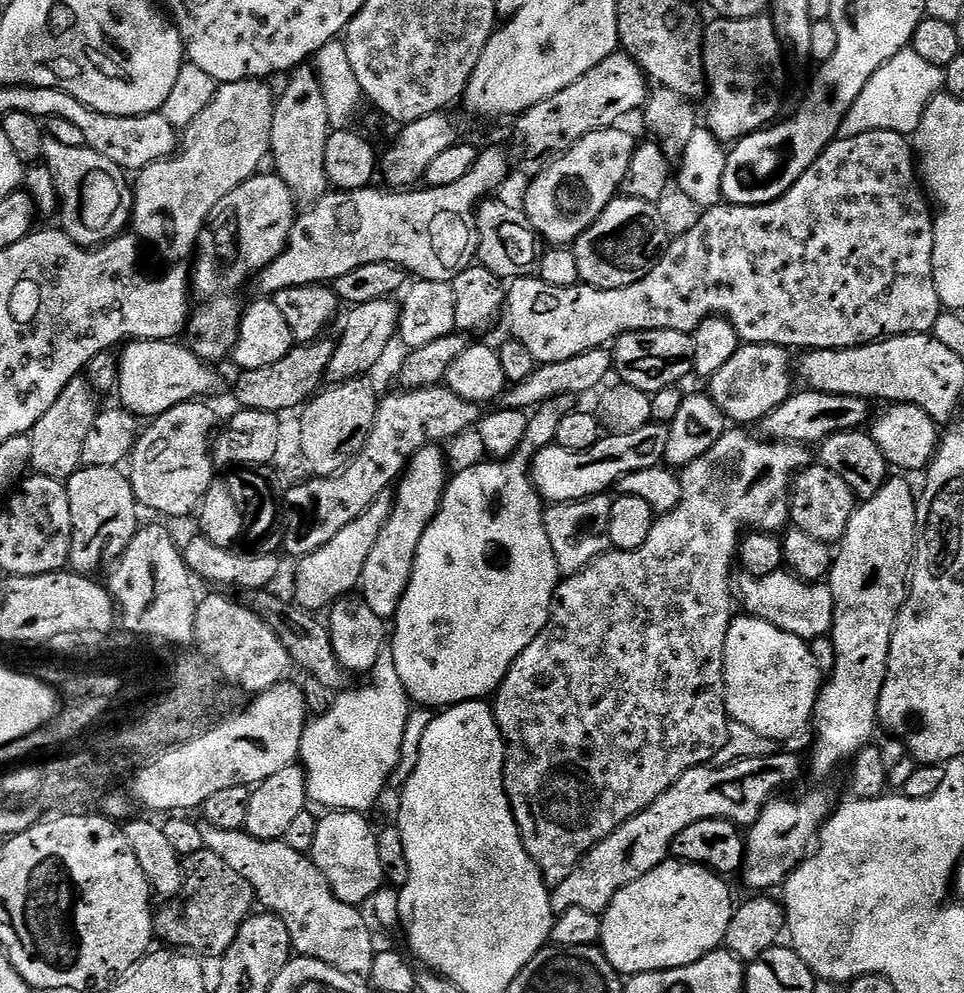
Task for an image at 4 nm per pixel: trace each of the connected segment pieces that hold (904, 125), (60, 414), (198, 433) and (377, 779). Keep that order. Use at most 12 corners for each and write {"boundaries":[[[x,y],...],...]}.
{"boundaries":[[[899,54],[844,114],[839,135],[911,133],[944,68]],[[69,370],[28,427],[27,467],[67,476],[101,393]],[[173,404],[122,461],[128,497],[191,517],[218,416]],[[391,647],[372,684],[305,727],[309,801],[367,813],[400,764],[410,697]]]}

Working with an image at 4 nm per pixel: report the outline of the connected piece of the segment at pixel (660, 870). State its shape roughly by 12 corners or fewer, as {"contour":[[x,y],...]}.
{"contour":[[669,858],[614,894],[599,947],[625,977],[726,938],[725,877]]}

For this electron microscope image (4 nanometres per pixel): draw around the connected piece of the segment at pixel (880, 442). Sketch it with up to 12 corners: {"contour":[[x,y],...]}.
{"contour":[[880,398],[858,431],[877,460],[923,469],[933,425],[913,400]]}

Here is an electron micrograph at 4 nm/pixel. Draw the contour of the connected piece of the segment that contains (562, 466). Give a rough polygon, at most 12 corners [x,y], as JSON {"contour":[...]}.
{"contour":[[651,422],[586,450],[549,446],[535,465],[556,502],[611,493],[659,469],[668,424]]}

